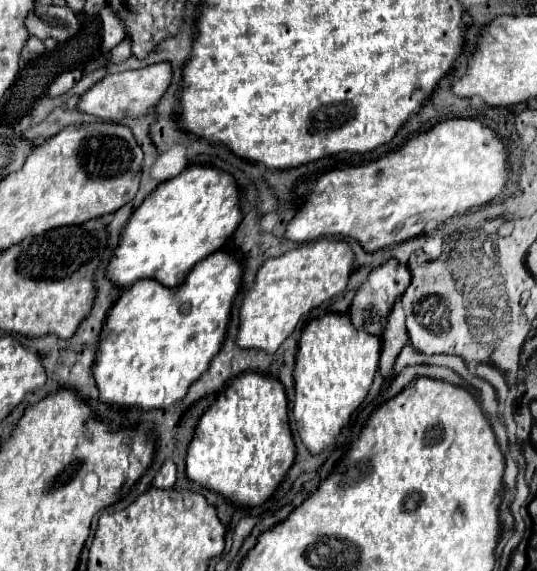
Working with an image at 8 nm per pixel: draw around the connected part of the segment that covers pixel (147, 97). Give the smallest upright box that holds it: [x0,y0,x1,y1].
[78,61,172,121]

